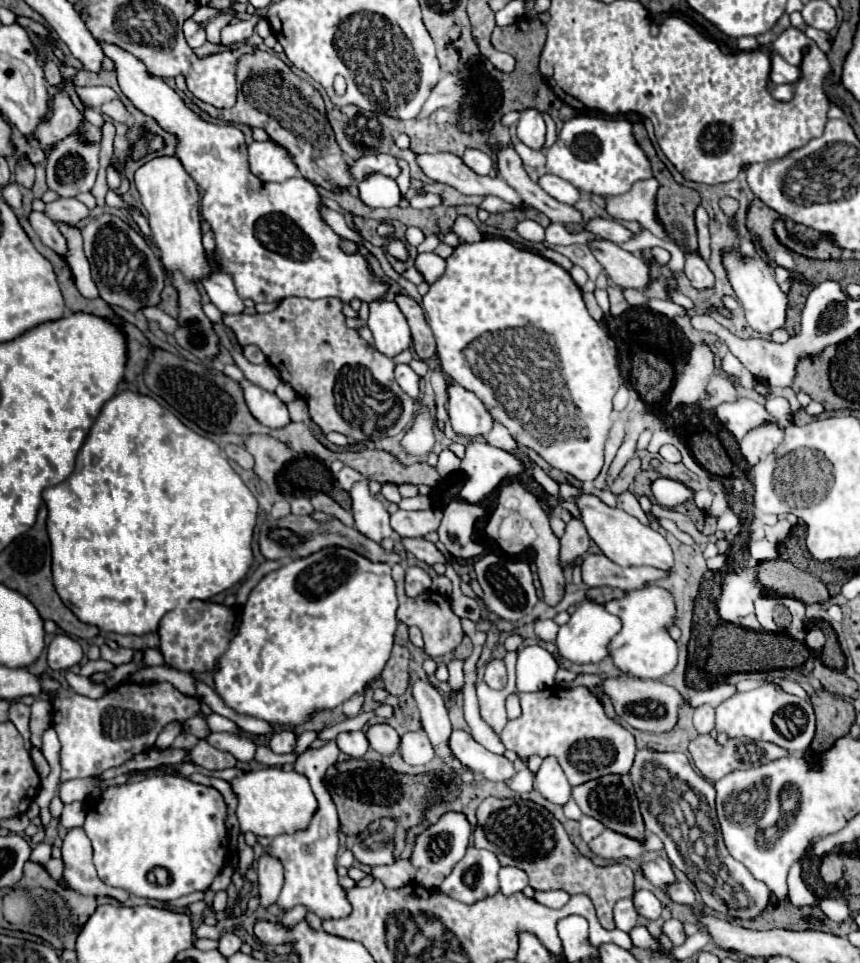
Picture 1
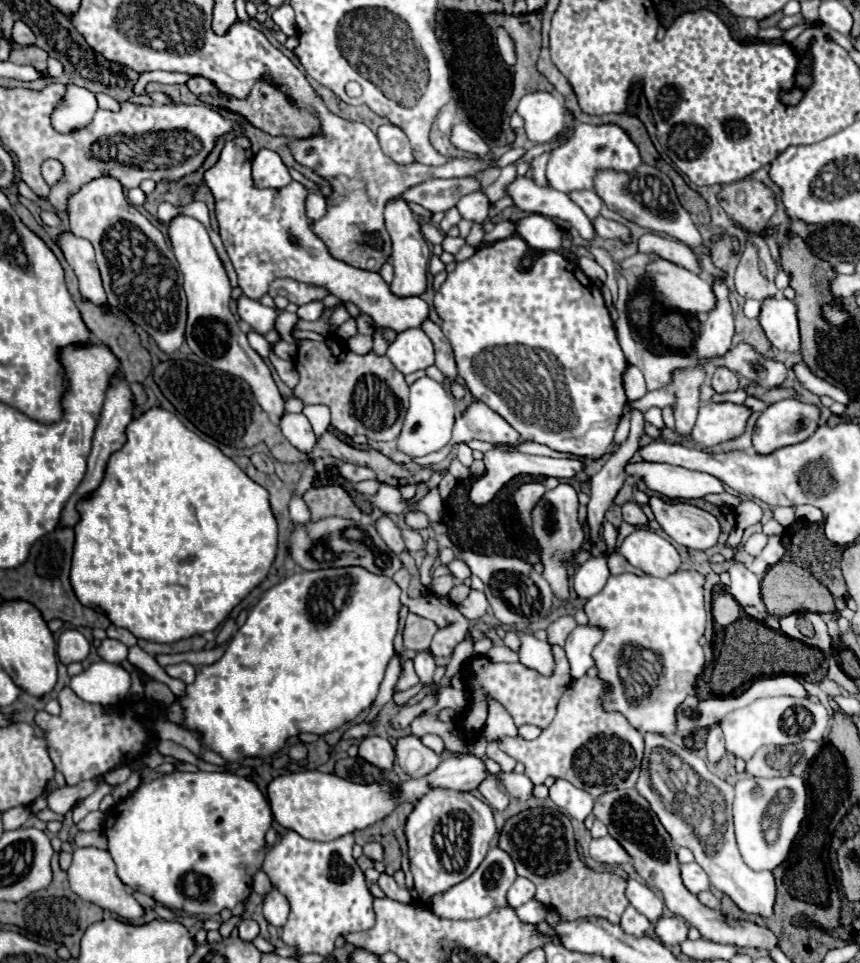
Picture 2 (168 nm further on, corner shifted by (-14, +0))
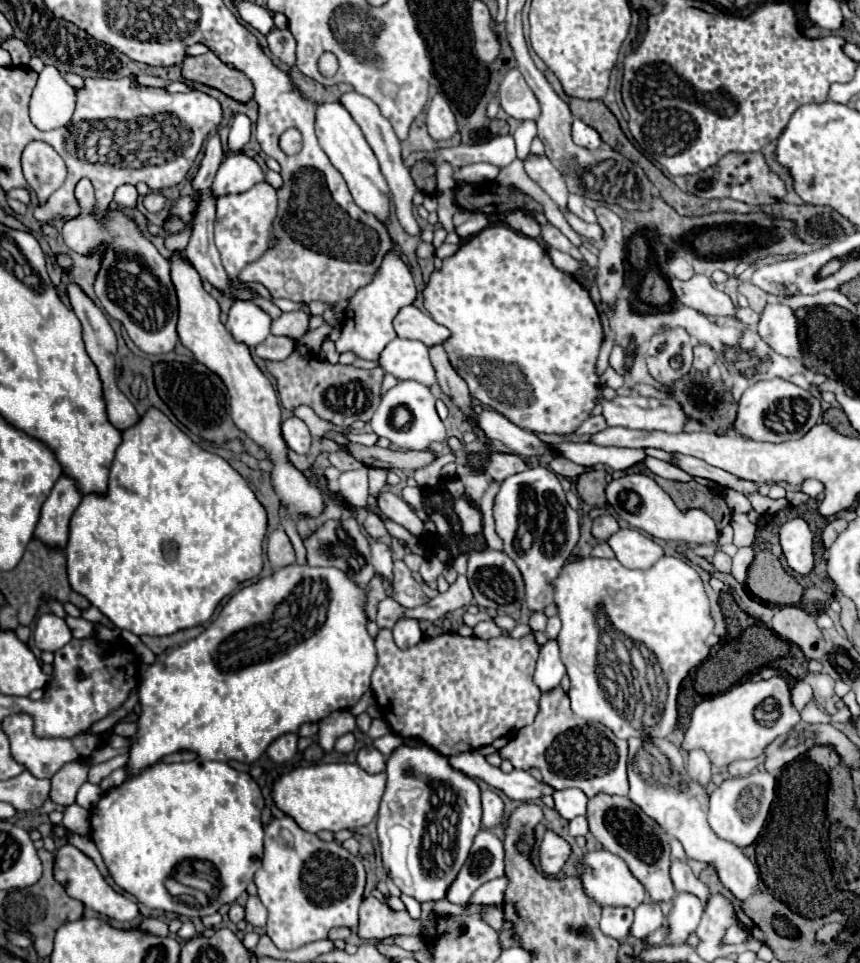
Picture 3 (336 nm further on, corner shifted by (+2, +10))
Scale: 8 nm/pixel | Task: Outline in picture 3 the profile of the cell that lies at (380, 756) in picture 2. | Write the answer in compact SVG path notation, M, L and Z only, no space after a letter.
M366 745L366 747L362 747L358 751L358 765L364 771L368 771L368 773L380 773L380 771L384 771L386 759L384 759L384 755L376 747Z

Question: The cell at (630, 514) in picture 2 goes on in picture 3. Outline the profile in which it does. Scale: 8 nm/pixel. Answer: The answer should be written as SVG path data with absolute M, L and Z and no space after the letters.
M604 513L604 515L596 517L594 523L592 523L592 535L596 539L608 539L618 529L620 529L620 525L618 525L618 521L610 513Z

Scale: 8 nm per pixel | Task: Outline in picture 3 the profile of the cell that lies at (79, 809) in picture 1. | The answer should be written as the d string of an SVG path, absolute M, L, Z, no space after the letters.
M72 803L70 807L66 807L64 811L64 821L62 825L70 831L74 831L76 835L88 835L90 833L90 821L88 821L90 811L86 811L84 807L80 807L78 803Z

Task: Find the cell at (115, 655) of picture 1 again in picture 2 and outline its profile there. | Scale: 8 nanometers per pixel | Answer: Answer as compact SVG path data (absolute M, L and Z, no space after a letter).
M104 639L98 647L98 655L112 665L122 665L124 659L128 657L128 647L124 647L124 643L116 641L116 639Z

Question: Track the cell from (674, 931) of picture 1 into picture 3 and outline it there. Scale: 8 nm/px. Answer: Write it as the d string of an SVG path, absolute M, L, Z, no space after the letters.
M642 903L640 907L634 909L634 923L630 933L638 939L648 937L650 933L654 933L660 925L664 923L664 915L658 903Z

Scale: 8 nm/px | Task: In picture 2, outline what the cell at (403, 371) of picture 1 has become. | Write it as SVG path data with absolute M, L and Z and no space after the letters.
M430 377L418 379L410 387L410 405L404 417L404 427L396 439L398 449L410 457L420 457L440 451L450 443L452 427L454 427L454 401L450 393Z

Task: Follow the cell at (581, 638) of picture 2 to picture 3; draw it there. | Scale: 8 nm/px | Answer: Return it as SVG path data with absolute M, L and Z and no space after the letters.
M548 639L540 649L534 681L540 687L540 691L548 691L548 689L554 689L556 685L560 685L564 675L566 675L566 667L560 657L558 639Z

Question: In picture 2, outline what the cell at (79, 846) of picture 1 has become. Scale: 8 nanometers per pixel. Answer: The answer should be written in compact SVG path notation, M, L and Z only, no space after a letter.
M76 847L72 865L68 869L68 881L70 881L72 891L76 895L80 895L80 899L96 903L98 907L116 913L120 919L132 921L132 919L138 919L138 917L144 915L144 909L140 907L140 903L130 895L130 891L118 879L116 865L114 865L108 851L102 851L102 849L96 849L96 847L82 847L82 849Z

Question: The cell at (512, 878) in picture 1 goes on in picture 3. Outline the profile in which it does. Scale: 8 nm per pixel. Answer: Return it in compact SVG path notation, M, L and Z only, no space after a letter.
M506 875L498 877L498 879L492 879L492 881L484 883L480 889L476 889L476 893L472 895L472 903L498 905L504 899L506 887L508 887L508 877Z

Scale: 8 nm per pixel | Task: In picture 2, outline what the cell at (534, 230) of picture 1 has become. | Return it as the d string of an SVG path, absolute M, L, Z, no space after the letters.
M528 215L516 223L516 233L528 243L530 253L522 259L522 269L530 269L536 255L560 249L562 231L544 215Z

